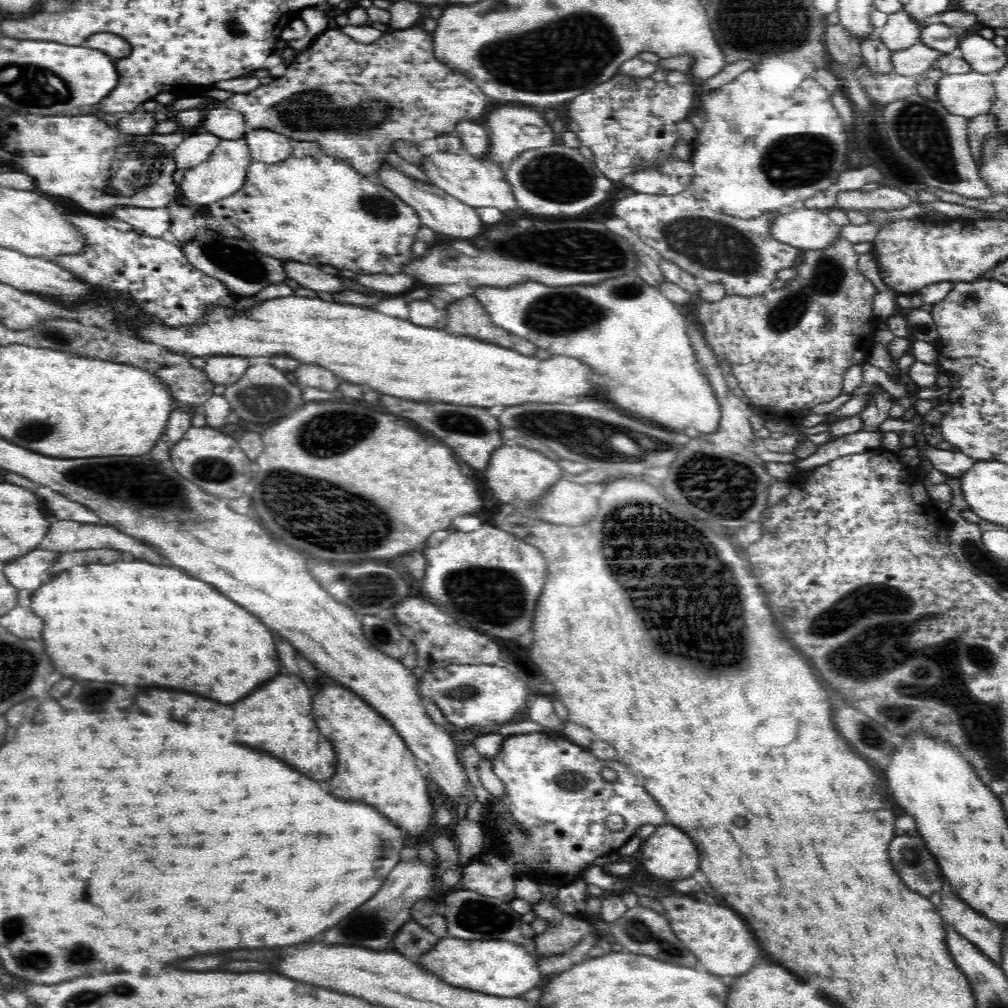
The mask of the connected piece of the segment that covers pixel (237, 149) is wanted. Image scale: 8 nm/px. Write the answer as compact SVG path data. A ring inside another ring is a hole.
M244 139L221 140L206 162L185 169L184 178L178 184L182 199L194 206L208 206L214 201L238 192L246 182L246 174L251 162L248 144Z

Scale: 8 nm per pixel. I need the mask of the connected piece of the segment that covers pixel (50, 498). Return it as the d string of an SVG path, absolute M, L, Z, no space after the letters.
M40 486L36 494L46 502L46 508L54 514L56 520L72 520L80 524L98 524L100 520L92 510L86 510L86 506L70 502L68 498L62 498L62 494L56 494L44 486Z

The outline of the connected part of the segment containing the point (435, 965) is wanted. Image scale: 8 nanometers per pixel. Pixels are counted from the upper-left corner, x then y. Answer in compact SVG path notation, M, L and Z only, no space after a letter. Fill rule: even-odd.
M458 937L441 938L430 952L418 958L424 970L442 978L446 984L476 990L482 994L512 998L536 988L542 982L542 974L536 966L536 956L528 954L522 946L516 946L505 937L498 939L464 940Z

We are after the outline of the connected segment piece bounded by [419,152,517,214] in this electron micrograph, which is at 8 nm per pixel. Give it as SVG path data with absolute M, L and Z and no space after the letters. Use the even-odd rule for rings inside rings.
M436 152L424 155L424 160L419 168L427 175L432 184L472 208L497 208L500 212L512 211L517 214L517 202L508 181L505 178L494 179L490 170L484 166L483 160L476 156L466 152L462 154Z

